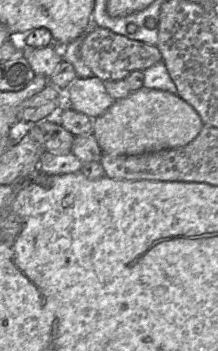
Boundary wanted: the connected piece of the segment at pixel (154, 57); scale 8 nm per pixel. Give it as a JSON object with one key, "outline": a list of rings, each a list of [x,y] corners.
{"outline":[[[95,27],[86,35],[80,46],[80,58],[102,81],[122,80],[134,70],[144,71],[162,61],[161,52],[156,46],[128,39],[101,27]]]}

